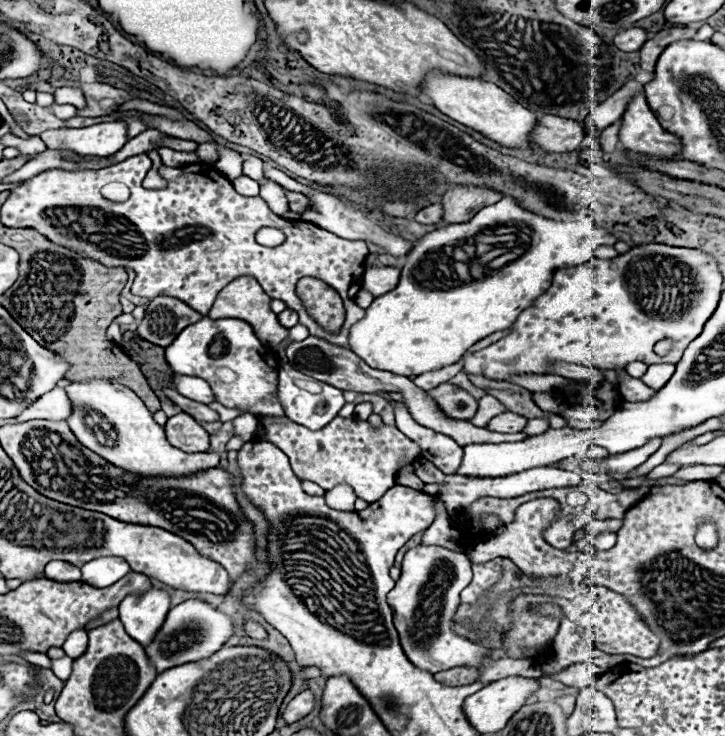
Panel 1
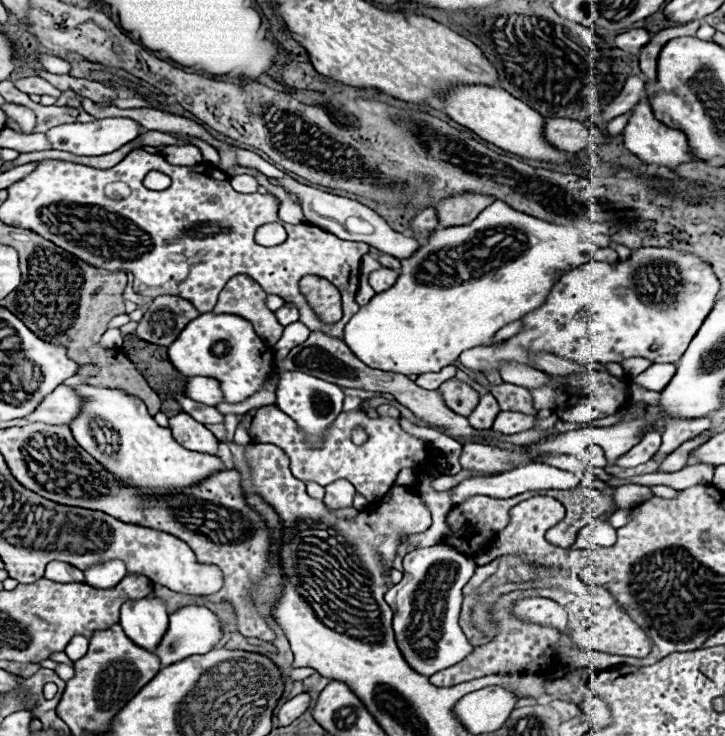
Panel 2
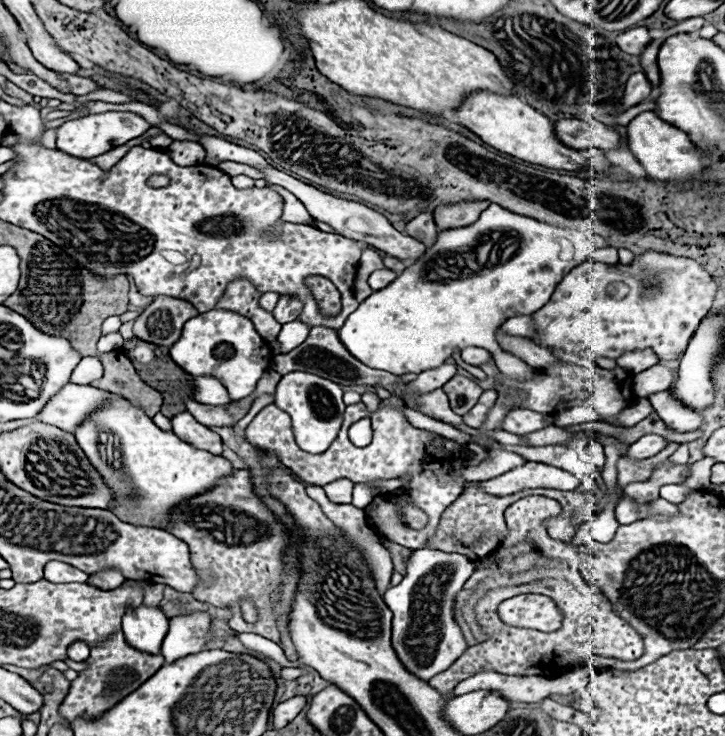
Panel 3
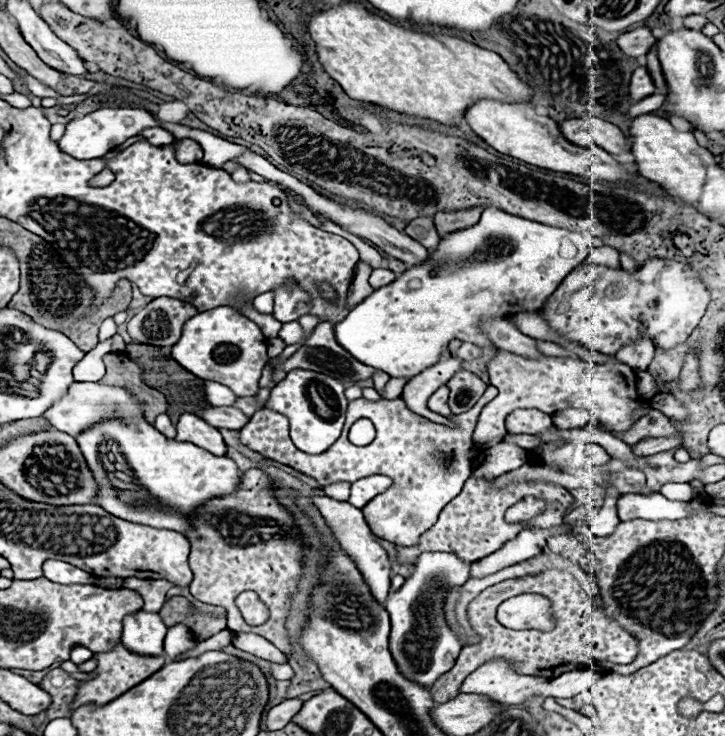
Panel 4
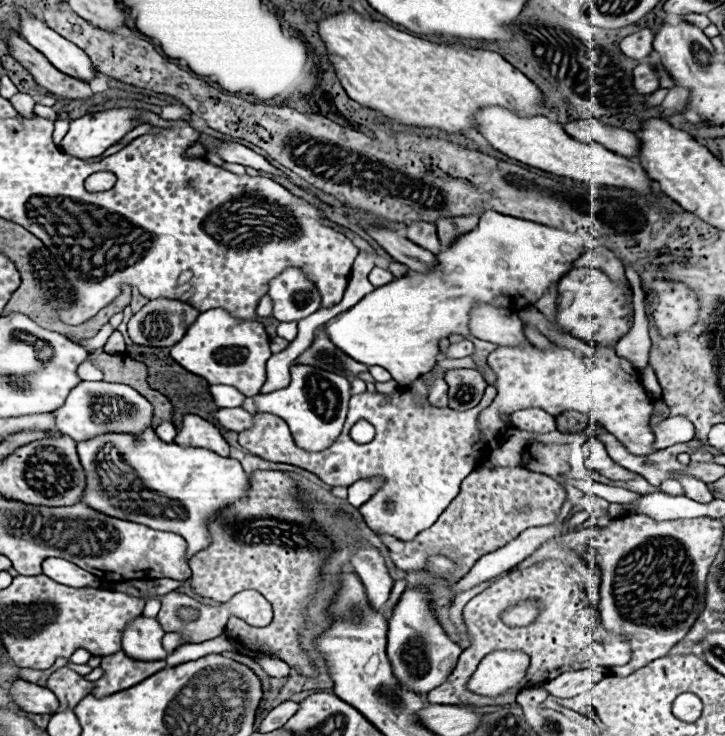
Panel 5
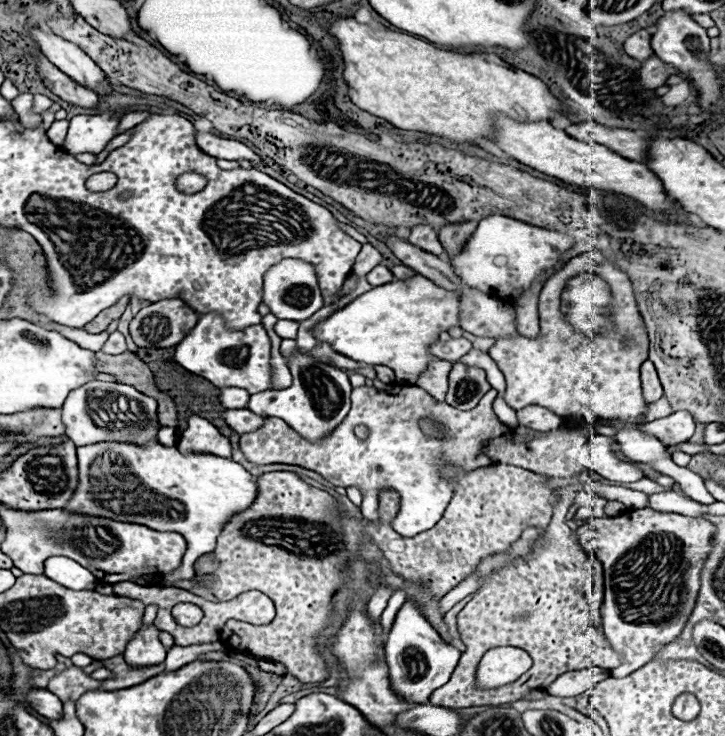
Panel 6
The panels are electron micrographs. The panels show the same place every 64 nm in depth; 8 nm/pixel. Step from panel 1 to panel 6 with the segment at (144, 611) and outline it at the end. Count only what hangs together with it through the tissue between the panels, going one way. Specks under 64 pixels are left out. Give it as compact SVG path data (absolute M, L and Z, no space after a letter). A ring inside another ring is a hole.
M148 626L140 628L136 636L126 646L124 660L128 666L156 666L166 658L166 648L158 640L158 628Z

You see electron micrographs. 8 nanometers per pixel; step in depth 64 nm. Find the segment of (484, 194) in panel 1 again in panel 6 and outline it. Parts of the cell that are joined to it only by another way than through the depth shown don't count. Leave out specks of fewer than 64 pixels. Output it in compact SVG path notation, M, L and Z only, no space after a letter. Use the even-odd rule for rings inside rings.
M466 222L466 224L448 224L442 226L442 230L438 232L438 240L442 242L444 250L448 256L456 256L462 252L462 248L466 246L468 238L474 234L478 222Z

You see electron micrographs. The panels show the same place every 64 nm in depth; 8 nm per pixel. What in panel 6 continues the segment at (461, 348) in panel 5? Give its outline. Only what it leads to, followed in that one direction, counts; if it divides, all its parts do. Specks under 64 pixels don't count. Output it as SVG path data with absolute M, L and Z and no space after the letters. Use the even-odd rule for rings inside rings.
M450 338L446 342L438 342L430 346L432 356L440 360L450 360L450 362L456 362L458 358L468 354L468 350L470 350L470 340L466 338Z

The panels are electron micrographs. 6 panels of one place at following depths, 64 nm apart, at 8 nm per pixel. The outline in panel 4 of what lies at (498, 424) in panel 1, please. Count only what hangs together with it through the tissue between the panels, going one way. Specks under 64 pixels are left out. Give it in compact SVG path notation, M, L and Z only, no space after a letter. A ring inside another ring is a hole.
M520 408L514 410L506 418L506 428L510 434L538 434L552 428L552 418L534 408Z

